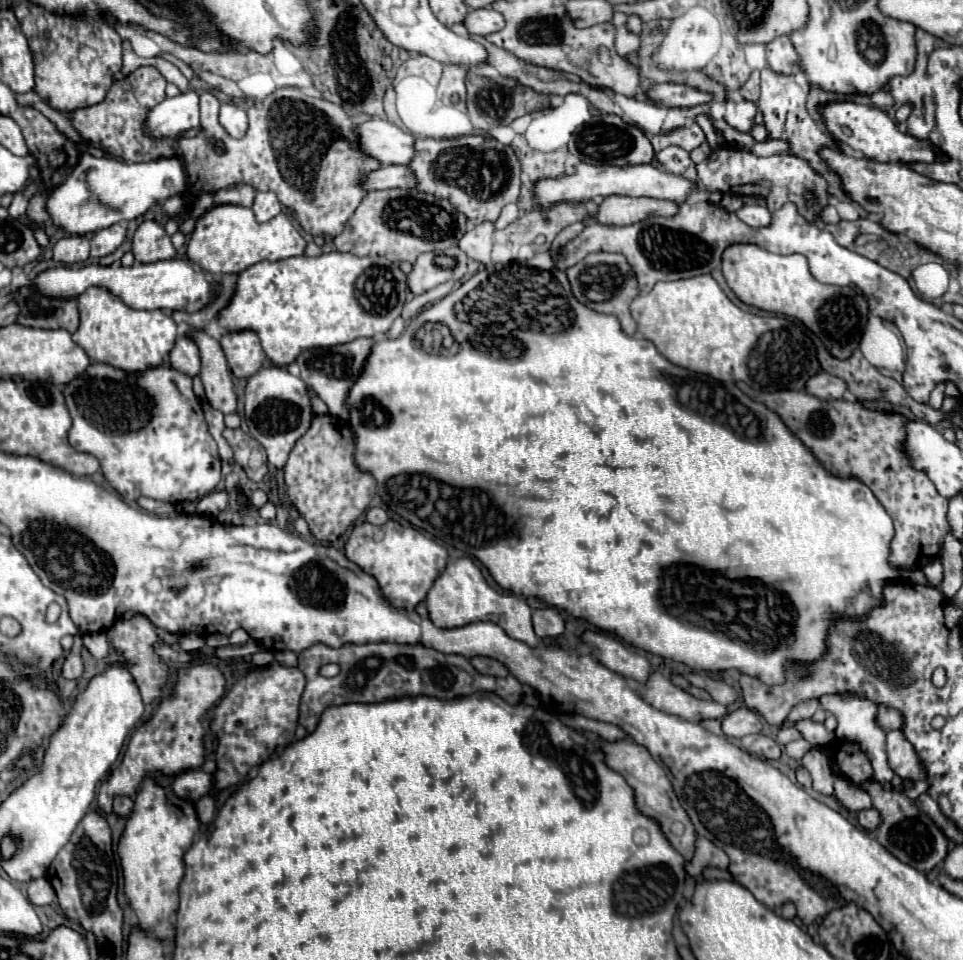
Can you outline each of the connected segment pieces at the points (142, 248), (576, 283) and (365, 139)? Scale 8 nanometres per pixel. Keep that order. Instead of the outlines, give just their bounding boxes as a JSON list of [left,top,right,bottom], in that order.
[[132,221,176,263],[566,253,638,335],[358,119,414,165]]

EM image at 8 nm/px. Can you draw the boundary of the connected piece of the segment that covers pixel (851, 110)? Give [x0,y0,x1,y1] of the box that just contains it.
[820,103,938,163]

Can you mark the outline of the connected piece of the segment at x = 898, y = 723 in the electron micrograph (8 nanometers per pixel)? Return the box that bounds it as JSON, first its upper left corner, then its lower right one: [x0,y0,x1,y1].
[878,705,902,733]

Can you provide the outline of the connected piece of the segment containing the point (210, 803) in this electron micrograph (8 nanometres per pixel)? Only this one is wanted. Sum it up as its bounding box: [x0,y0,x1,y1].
[196,795,214,823]

